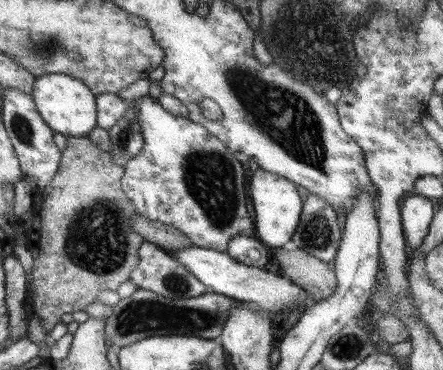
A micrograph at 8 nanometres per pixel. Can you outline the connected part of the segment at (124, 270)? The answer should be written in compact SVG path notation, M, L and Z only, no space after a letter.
M67 136L66 147L62 149L60 167L58 168L56 175L52 178L50 185L47 185L44 188L43 192L36 192L34 196L32 212L36 216L36 219L33 221L32 226L27 230L27 245L34 258L34 268L32 271L32 278L28 283L28 303L24 305L24 312L31 317L40 317L44 324L43 329L46 333L50 332L56 324L60 323L60 317L61 315L64 315L64 313L72 313L74 311L86 309L87 305L98 301L98 294L104 290L116 291L122 283L130 279L133 269L135 269L139 263L139 247L144 240L132 226L133 218L137 212L132 201L128 199L128 196L126 196L126 193L121 188L121 179L123 175L124 168L118 166L118 164L112 160L111 154L106 152L106 150L102 150L102 148L100 148L98 144L92 142L88 136Z

